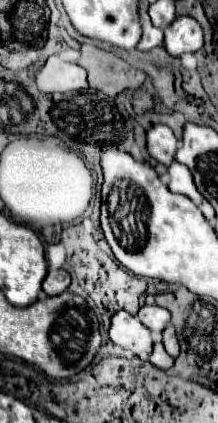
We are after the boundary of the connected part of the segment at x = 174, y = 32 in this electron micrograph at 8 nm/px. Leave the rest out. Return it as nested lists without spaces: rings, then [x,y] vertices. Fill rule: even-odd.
[[[178,16],[164,32],[164,46],[170,56],[182,56],[202,48],[202,28],[192,16]]]

